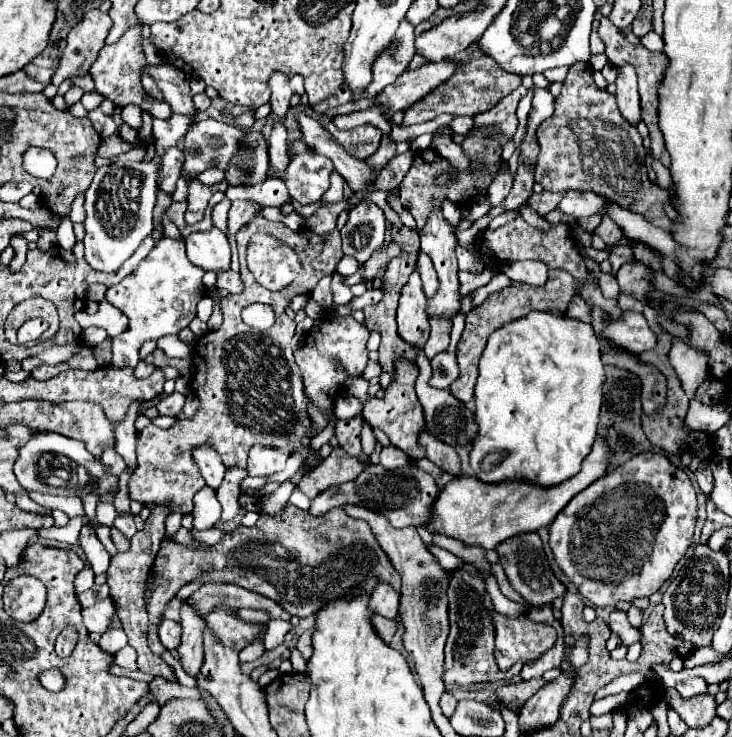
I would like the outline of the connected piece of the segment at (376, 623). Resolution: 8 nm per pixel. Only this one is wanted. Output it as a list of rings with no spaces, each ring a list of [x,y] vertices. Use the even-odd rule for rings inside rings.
[[[374,614],[374,616],[370,618],[370,622],[372,622],[376,634],[378,634],[386,644],[390,644],[390,640],[392,640],[392,636],[394,636],[394,632],[396,632],[396,622],[394,622],[394,620],[380,618],[378,614]]]

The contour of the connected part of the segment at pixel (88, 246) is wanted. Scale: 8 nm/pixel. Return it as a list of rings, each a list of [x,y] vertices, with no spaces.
[[[158,156],[152,162],[134,162],[130,166],[102,166],[98,168],[92,186],[86,196],[86,236],[84,252],[86,262],[92,270],[114,272],[118,270],[142,244],[142,240],[152,232],[152,208],[156,204],[156,166]]]

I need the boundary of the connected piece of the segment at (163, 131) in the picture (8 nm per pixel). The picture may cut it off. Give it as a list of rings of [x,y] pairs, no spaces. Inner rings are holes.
[[[149,110],[145,111],[152,117],[153,135],[158,156],[160,156],[160,150],[176,146],[176,142],[184,136],[184,130],[192,122],[192,118],[180,118],[178,114],[172,114],[170,120],[161,120],[153,116]]]

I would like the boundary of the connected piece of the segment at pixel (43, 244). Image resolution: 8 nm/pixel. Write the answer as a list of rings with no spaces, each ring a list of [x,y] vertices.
[[[40,230],[40,240],[38,240],[36,244],[38,244],[38,248],[42,248],[42,250],[52,248],[52,246],[56,244],[56,232],[52,232],[52,230]]]

